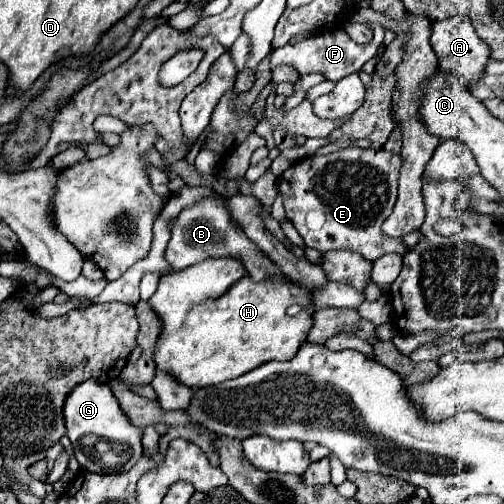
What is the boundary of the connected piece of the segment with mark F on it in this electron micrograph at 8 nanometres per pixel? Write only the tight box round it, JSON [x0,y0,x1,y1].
[271,23,385,81]

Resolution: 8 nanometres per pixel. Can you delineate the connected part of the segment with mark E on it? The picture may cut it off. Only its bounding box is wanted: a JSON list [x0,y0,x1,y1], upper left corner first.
[279,149,405,261]

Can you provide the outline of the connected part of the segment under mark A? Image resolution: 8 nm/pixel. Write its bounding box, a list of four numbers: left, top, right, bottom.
[431,15,489,85]

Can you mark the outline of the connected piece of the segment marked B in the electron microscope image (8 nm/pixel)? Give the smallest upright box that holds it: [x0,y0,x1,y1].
[165,195,287,281]

